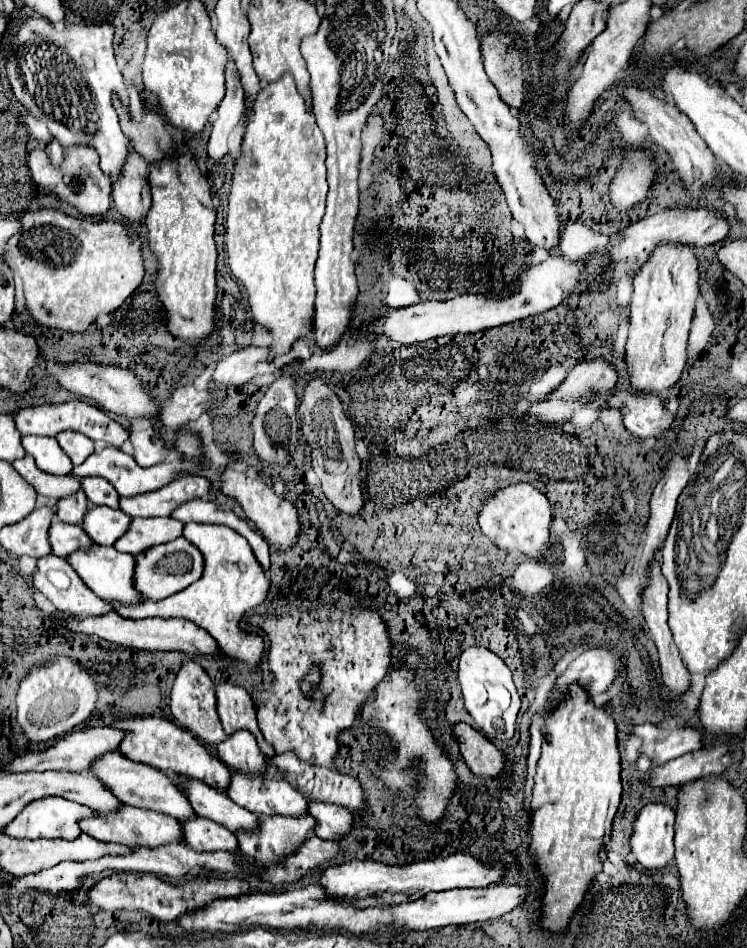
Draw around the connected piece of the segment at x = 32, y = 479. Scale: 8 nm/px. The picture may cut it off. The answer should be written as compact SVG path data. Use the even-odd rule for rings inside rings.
M25 456L21 460L15 460L13 462L13 468L37 490L37 494L41 496L47 496L47 498L63 498L67 494L73 494L77 492L81 486L79 486L79 478L75 478L73 474L69 476L53 476L53 474L47 474L47 472L41 472L35 462L33 462L33 456Z

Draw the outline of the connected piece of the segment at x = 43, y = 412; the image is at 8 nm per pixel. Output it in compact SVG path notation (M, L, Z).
M71 400L71 402L63 402L63 404L43 404L43 406L31 406L31 408L21 408L17 414L13 414L17 430L27 436L27 434L35 434L35 436L55 436L63 430L73 430L73 432L81 432L91 440L101 440L107 442L109 446L121 448L121 444L129 438L127 430L121 428L121 424L117 424L107 412L89 406L87 402L81 400Z

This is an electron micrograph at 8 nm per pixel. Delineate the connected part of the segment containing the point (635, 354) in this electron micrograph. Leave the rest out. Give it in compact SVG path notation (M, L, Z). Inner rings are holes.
M657 244L647 262L637 270L631 300L631 330L625 352L633 390L661 392L679 380L685 368L687 334L699 296L697 268L695 246Z

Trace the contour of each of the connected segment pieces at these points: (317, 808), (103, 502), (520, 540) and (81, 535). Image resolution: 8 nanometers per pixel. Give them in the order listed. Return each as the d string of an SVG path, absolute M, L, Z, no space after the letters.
M309 802L307 814L317 818L315 836L323 840L337 840L351 828L351 812L341 806L333 806L327 802Z
M97 476L95 478L83 478L81 486L83 486L83 492L91 504L117 508L119 494L113 490L113 486L109 482L105 482L105 478L97 478Z
M511 484L497 490L487 498L479 510L479 526L487 538L497 540L505 550L517 550L531 558L547 556L549 530L551 530L551 504L533 484Z
M53 520L51 528L49 528L49 544L51 544L51 550L55 556L65 558L79 548L81 550L91 548L93 540L83 532L81 526Z

